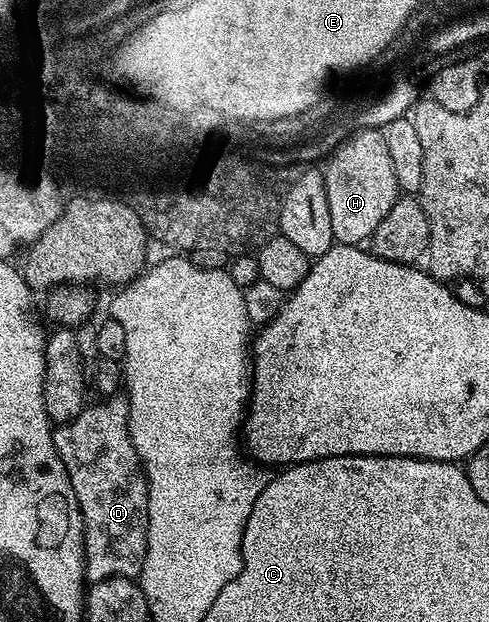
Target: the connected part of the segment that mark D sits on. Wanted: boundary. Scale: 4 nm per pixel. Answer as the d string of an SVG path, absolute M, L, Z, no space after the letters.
M113 395L102 401L105 401L102 405L90 404L76 418L58 424L53 430L57 454L71 479L75 499L81 508L85 528L85 577L90 582L112 577L136 578L143 567L149 534L149 482L145 479L145 470L131 443L129 402L121 395Z

